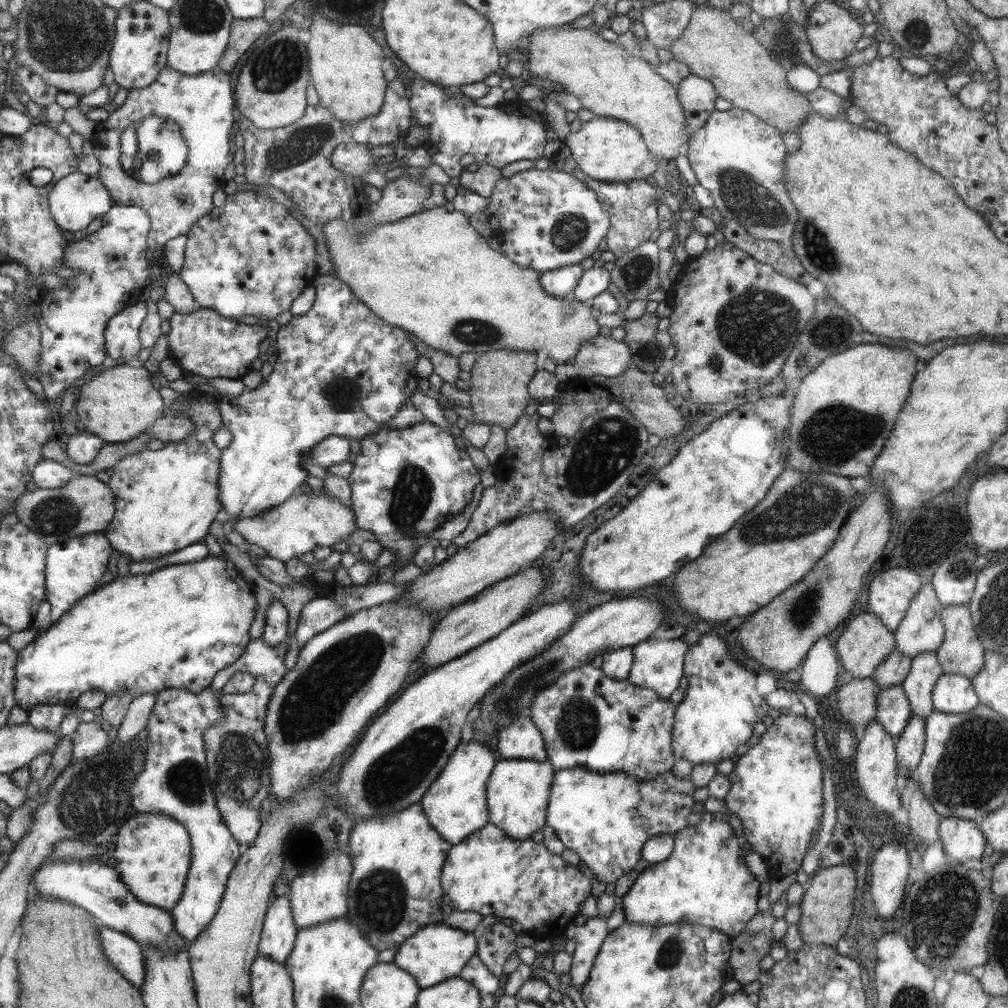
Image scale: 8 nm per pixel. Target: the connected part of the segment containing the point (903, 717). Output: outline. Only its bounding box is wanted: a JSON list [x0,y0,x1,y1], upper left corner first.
[874,685,910,738]

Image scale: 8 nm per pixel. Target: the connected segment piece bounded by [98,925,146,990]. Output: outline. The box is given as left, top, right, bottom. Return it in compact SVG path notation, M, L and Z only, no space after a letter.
M99 925L98 937L101 939L103 951L127 980L139 990L145 982L146 960L145 950L134 938L114 928Z

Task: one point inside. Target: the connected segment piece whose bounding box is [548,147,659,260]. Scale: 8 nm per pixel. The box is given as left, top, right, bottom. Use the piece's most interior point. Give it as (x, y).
(632, 207)

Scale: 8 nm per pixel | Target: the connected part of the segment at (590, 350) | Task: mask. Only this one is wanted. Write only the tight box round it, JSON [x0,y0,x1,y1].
[573,336,631,380]

